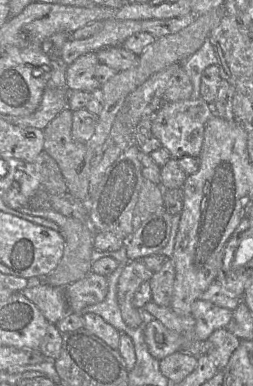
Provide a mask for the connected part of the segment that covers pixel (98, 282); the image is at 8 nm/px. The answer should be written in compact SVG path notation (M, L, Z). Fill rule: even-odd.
M91 271L64 291L71 312L81 314L84 308L104 301L108 288L107 277Z

